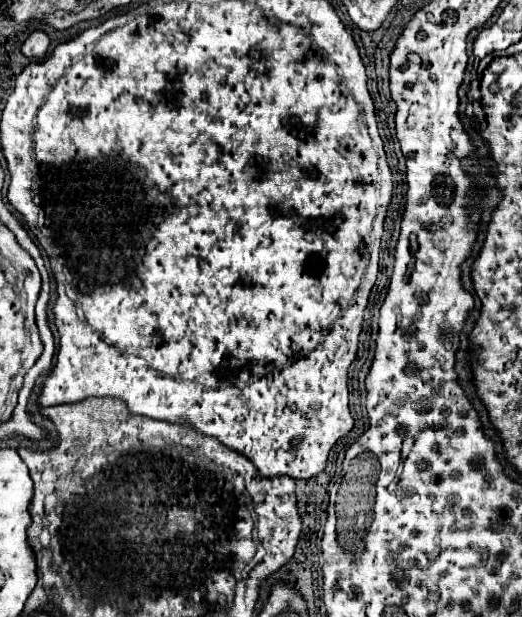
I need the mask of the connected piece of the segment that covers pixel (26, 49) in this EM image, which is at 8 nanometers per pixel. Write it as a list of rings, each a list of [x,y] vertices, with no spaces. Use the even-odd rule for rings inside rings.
[[[33,32],[33,34],[29,34],[29,38],[23,42],[21,52],[23,52],[27,58],[41,60],[41,58],[47,54],[47,48],[49,48],[49,36],[47,36],[45,32]]]

